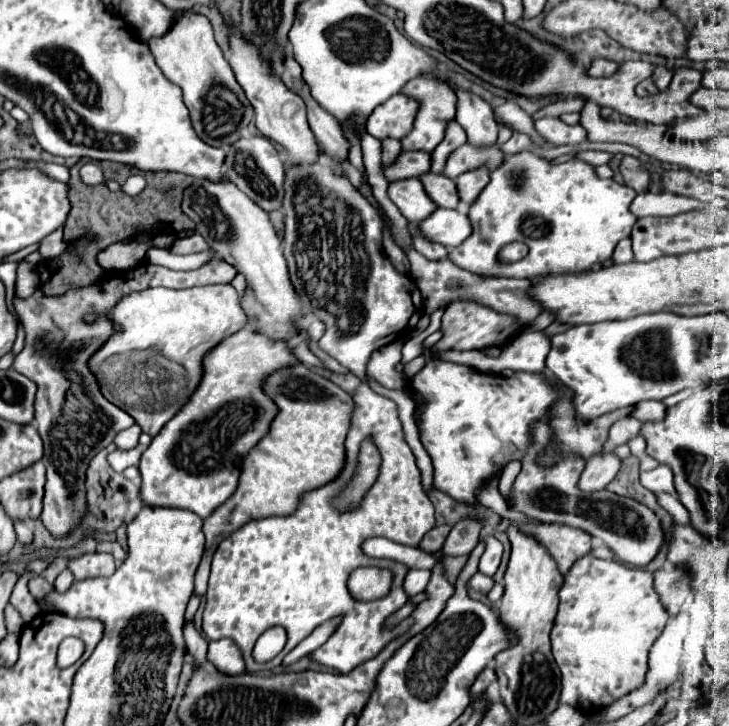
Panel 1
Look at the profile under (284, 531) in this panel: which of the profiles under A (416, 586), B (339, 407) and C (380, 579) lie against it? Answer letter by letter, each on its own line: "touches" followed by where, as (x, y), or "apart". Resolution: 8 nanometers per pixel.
A: touches (403, 584)
B: touches (300, 495)
C: touches (354, 595)

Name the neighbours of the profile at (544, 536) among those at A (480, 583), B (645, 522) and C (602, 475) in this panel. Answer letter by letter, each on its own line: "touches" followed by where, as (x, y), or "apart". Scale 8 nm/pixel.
A: apart
B: touches (565, 525)
C: apart

